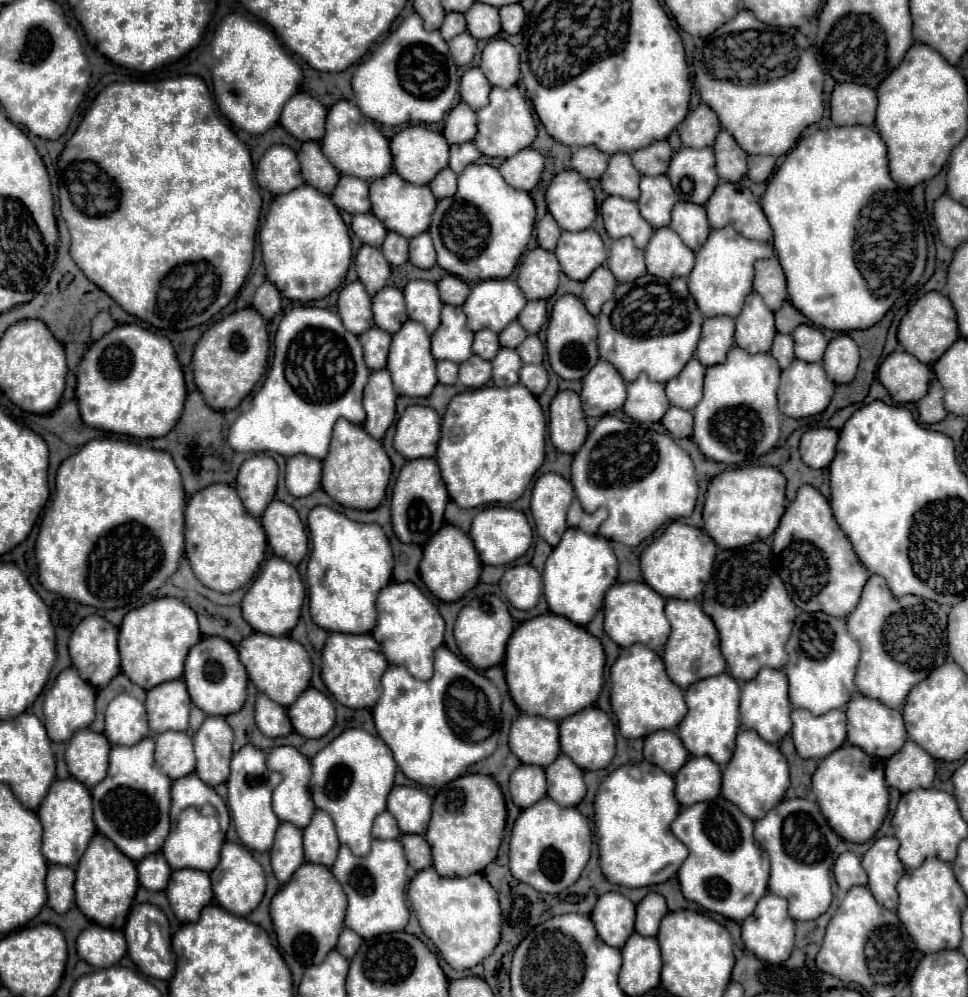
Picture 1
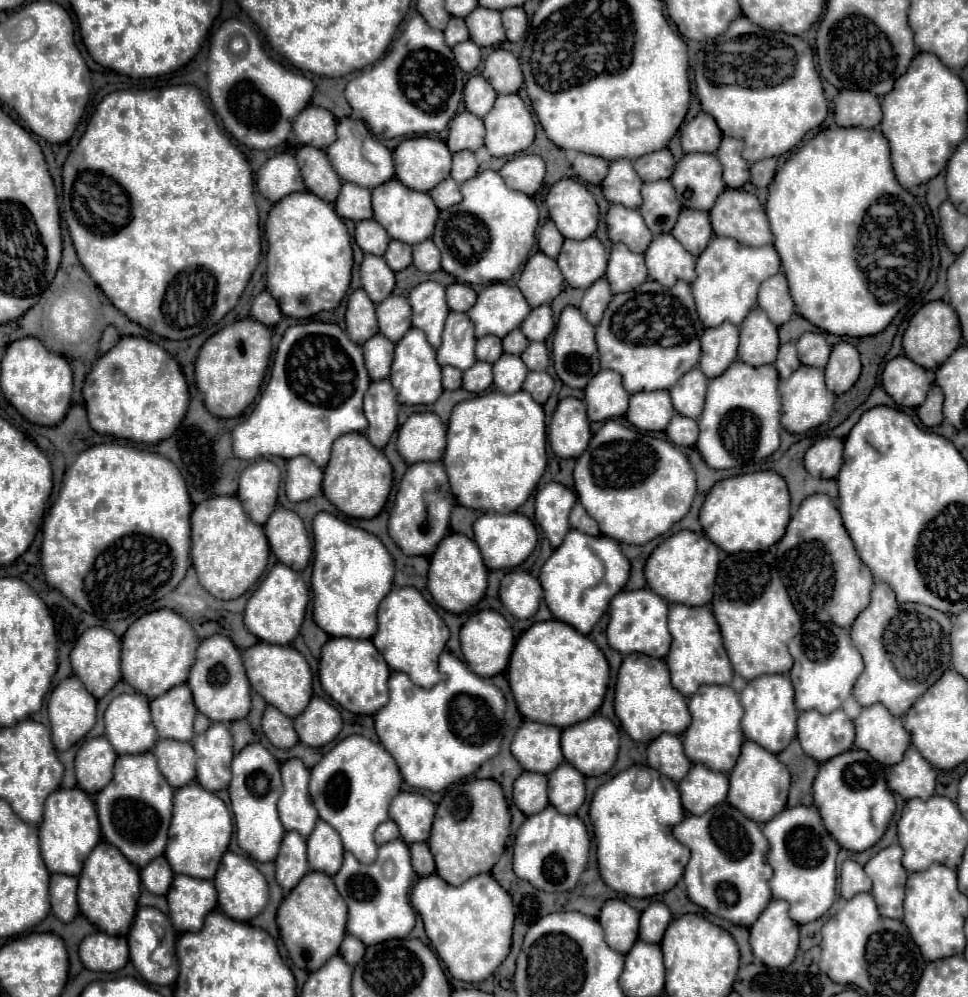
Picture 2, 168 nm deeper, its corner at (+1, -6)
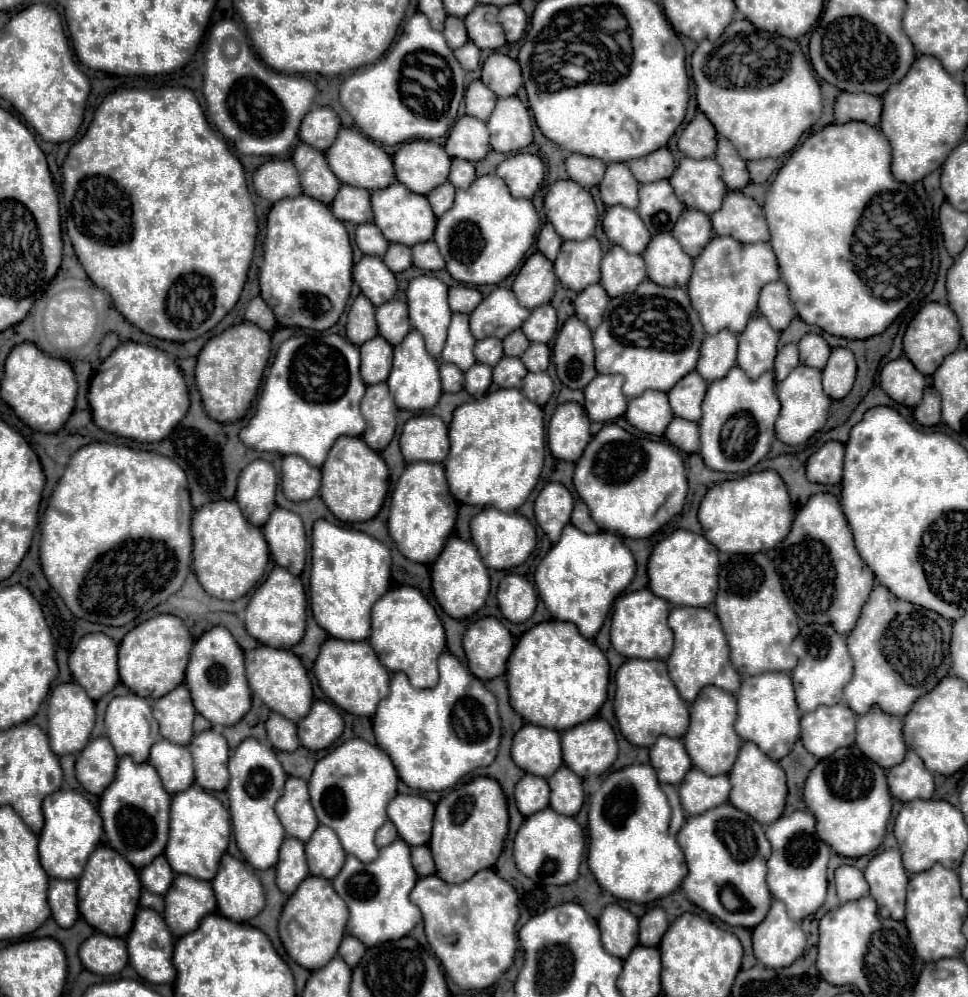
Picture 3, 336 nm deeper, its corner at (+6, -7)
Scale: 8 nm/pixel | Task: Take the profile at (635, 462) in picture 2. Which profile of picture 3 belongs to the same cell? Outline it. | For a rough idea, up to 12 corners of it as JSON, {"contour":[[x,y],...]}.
{"contour":[[607,424],[575,490],[601,530],[647,538],[683,510],[679,452]]}

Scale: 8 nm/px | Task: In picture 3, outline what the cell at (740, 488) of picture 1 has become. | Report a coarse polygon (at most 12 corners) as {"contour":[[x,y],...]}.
{"contour":[[773,470],[725,480],[699,506],[721,552],[757,554],[791,530]]}

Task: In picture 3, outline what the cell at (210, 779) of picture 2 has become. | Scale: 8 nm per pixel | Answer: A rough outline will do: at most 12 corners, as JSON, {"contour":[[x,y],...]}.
{"contour":[[217,730],[195,734],[195,782],[205,790],[229,784],[229,746]]}

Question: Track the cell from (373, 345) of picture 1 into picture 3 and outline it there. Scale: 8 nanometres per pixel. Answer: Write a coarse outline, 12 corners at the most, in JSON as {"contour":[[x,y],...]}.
{"contour":[[377,336],[361,346],[363,382],[385,382],[393,346]]}

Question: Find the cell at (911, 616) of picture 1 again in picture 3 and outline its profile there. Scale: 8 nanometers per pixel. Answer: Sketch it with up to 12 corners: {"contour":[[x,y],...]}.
{"contour":[[877,584],[847,634],[859,716],[949,672],[951,622]]}

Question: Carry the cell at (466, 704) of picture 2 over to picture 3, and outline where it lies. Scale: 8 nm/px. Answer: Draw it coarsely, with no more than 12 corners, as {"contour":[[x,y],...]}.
{"contour":[[449,652],[391,676],[373,716],[399,778],[441,792],[489,766],[495,696]]}

